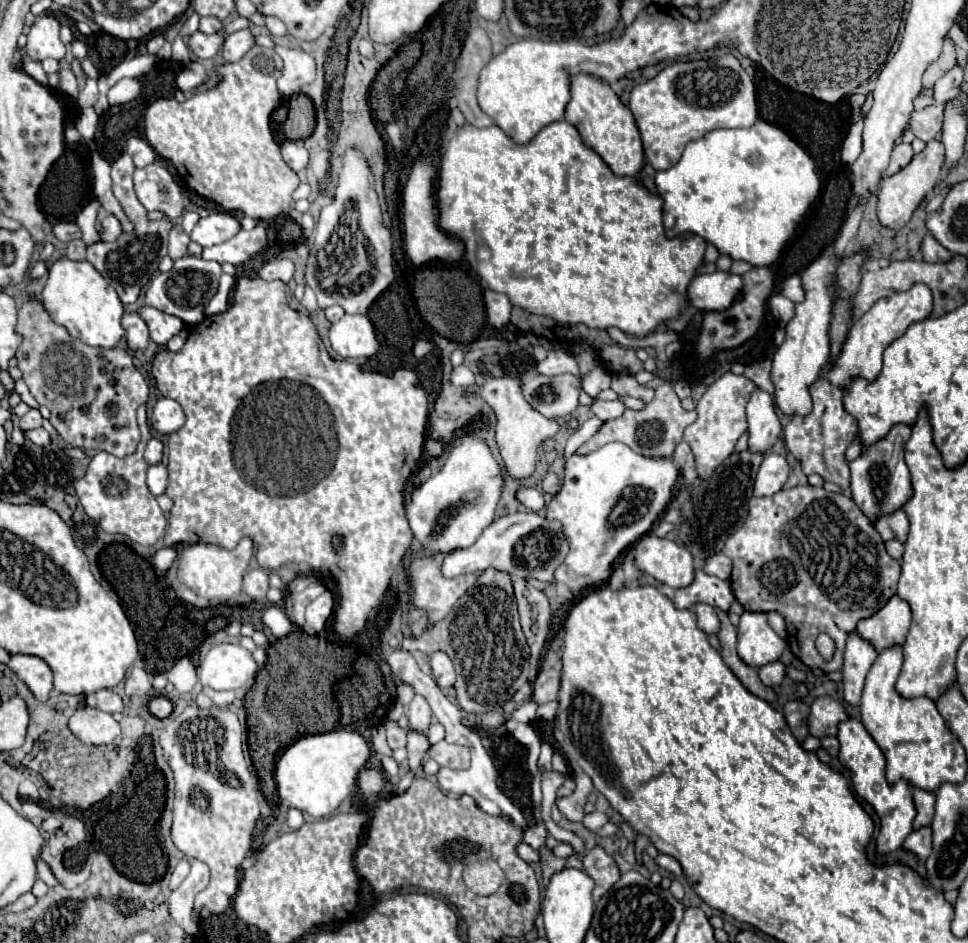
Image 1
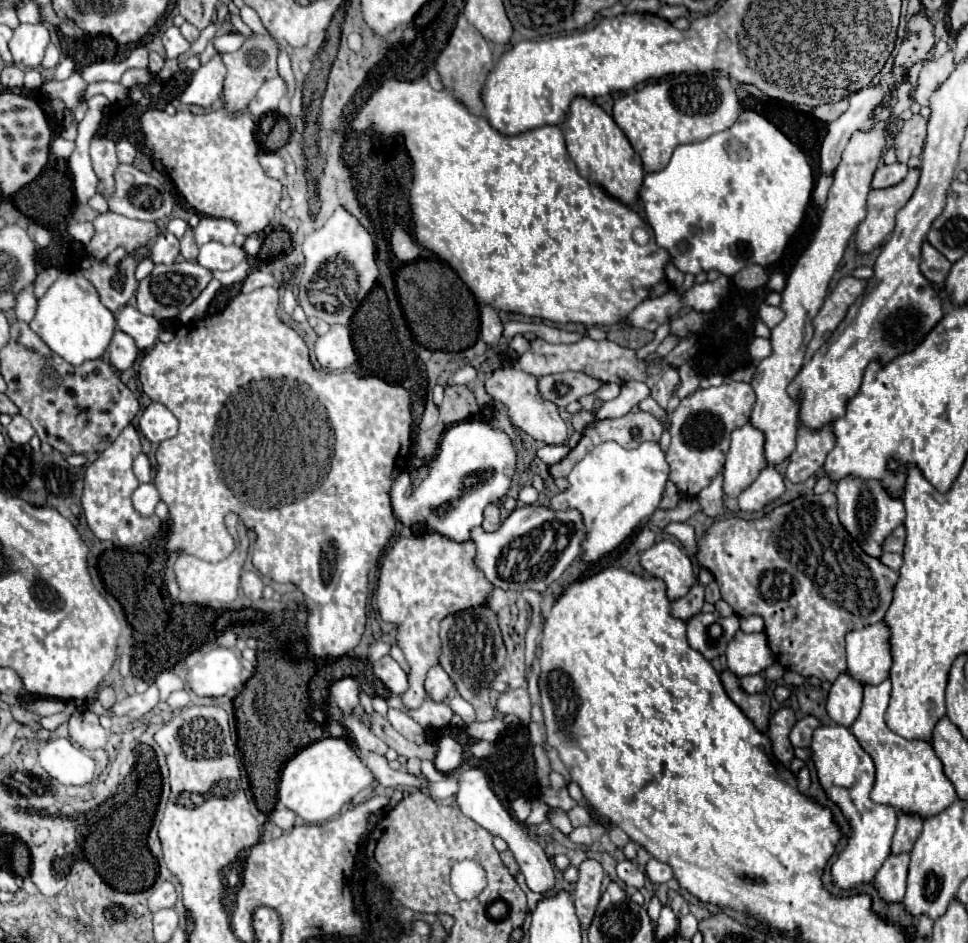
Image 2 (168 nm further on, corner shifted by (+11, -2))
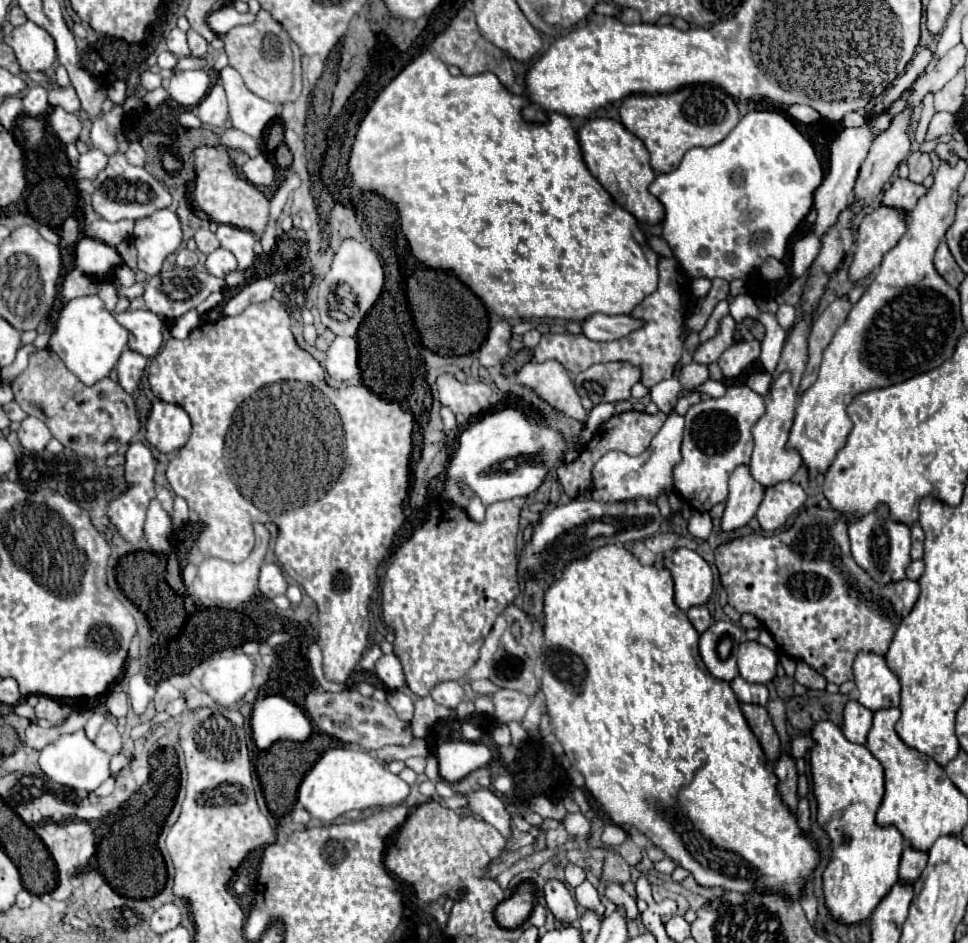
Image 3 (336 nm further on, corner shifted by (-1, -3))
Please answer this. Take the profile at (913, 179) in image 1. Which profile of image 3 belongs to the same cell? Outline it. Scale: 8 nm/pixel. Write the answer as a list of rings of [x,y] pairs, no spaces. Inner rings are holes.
[[[880,205],[868,213],[858,225],[856,249],[848,269],[852,283],[866,279],[882,261],[882,257],[900,241],[906,231],[906,213]]]

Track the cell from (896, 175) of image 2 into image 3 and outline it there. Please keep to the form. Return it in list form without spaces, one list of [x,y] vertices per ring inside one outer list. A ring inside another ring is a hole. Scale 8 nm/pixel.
[[[894,179],[894,183],[890,185],[890,189],[884,191],[884,199],[882,203],[886,207],[894,207],[894,209],[902,209],[906,215],[912,213],[914,205],[918,203],[920,197],[926,195],[924,185],[916,185],[908,179]]]

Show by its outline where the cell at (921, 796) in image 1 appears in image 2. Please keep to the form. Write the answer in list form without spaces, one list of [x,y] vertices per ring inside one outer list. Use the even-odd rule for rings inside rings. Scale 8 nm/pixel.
[[[900,812],[896,834],[894,834],[894,840],[892,840],[892,852],[898,854],[898,852],[912,850],[920,832],[922,832],[922,818],[908,814],[908,812]]]

